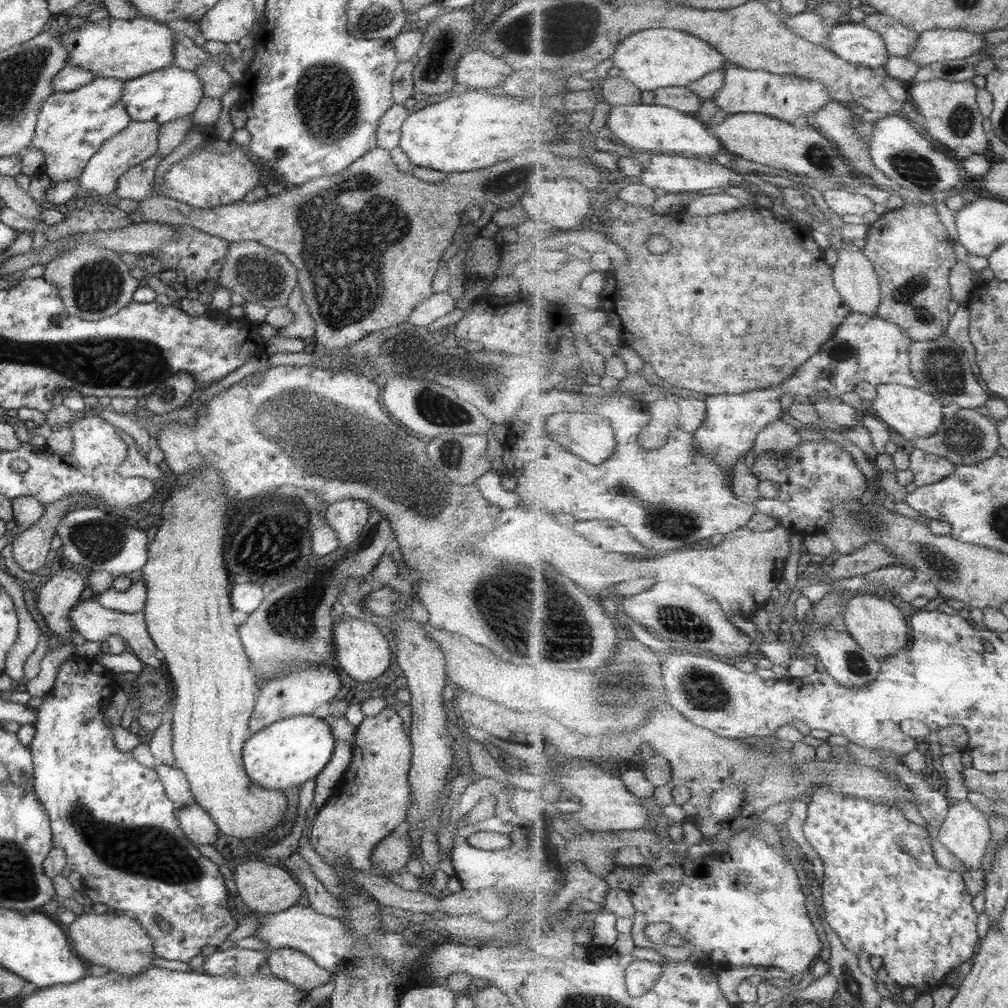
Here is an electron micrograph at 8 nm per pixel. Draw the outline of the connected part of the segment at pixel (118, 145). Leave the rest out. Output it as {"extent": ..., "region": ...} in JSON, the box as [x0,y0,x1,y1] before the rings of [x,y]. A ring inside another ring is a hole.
{"extent":[78,120,158,201],"region":[[[129,120],[128,125],[115,136],[108,138],[87,162],[78,176],[78,187],[81,190],[95,190],[105,201],[114,198],[114,190],[118,178],[129,168],[136,166],[156,154],[158,145],[158,126],[151,120]]]}

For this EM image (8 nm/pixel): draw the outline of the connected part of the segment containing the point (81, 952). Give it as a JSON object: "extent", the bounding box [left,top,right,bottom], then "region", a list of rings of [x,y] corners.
{"extent":[64,912,156,978],"region":[[[106,912],[104,914],[79,914],[75,920],[64,927],[68,945],[72,952],[87,964],[105,966],[107,970],[121,976],[131,978],[151,968],[151,962],[156,957],[153,950],[153,940],[146,930],[133,918],[120,913]]]}

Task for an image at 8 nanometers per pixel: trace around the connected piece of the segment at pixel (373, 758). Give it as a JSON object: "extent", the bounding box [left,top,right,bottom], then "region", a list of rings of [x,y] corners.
{"extent":[309,707,410,874],"region":[[[389,707],[383,708],[379,714],[363,717],[355,727],[352,755],[347,770],[336,780],[329,798],[314,816],[309,838],[309,845],[323,862],[336,866],[349,866],[365,874],[374,873],[371,863],[373,848],[392,831],[402,828],[410,801],[410,742],[403,731],[401,717]]]}

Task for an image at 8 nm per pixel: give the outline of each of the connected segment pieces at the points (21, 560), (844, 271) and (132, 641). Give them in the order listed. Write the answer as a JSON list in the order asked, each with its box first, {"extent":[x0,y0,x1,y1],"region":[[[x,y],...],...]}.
[{"extent":[12,492,98,573],"region":[[[86,492],[69,493],[63,500],[43,506],[41,518],[31,523],[26,529],[18,532],[12,540],[13,562],[25,572],[34,573],[43,566],[43,560],[49,552],[49,542],[55,536],[56,524],[70,511],[86,508],[90,502],[98,501],[97,494]]]},{"extent":[833,243,882,316],"region":[[[853,243],[840,248],[837,254],[833,266],[835,286],[853,311],[876,316],[882,292],[874,264]]]},{"extent":[68,596,162,672],"region":[[[83,596],[80,601],[71,607],[68,615],[72,628],[76,632],[79,640],[102,642],[109,638],[109,636],[119,636],[122,642],[125,642],[128,646],[128,649],[131,649],[131,655],[135,656],[137,660],[140,660],[143,665],[151,667],[153,671],[157,672],[159,670],[162,656],[155,649],[146,631],[144,614],[142,612],[123,614],[116,610],[107,610],[107,608],[103,608],[95,599],[90,601],[86,596]]]}]

